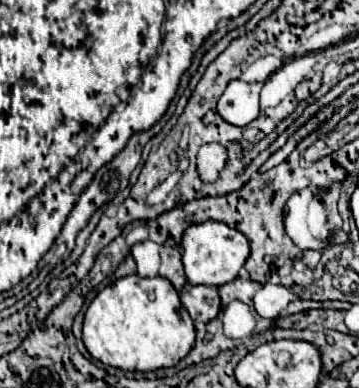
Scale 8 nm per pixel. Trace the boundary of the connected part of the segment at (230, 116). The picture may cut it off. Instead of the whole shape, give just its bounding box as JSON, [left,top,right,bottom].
[218,81,262,127]

